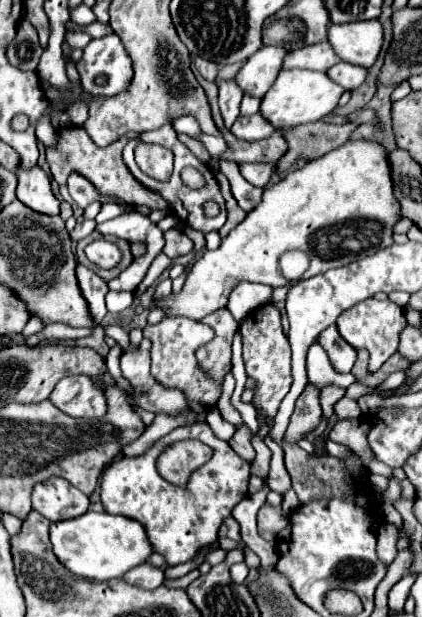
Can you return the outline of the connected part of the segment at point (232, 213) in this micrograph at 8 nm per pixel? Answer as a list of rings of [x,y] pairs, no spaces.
[[[217,172],[217,176],[215,176],[215,178],[217,178],[219,188],[221,188],[221,194],[223,194],[225,202],[227,202],[227,222],[225,222],[225,226],[219,230],[219,234],[221,234],[221,236],[227,236],[227,234],[231,232],[231,228],[235,228],[237,224],[241,224],[241,222],[245,220],[245,216],[247,216],[247,214],[245,214],[245,212],[239,208],[237,200],[233,198],[227,178],[225,178],[221,172]]]

